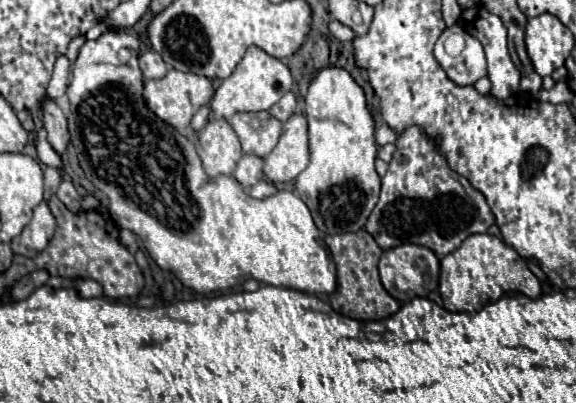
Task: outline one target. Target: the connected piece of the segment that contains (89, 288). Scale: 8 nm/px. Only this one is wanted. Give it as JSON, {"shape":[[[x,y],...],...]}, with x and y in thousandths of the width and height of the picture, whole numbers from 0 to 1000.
{"shape":[[[163,695],[146,700],[146,710],[135,705],[132,715],[135,715],[135,730],[142,730],[142,734],[177,734],[177,715],[174,715],[174,705],[163,700]]]}

